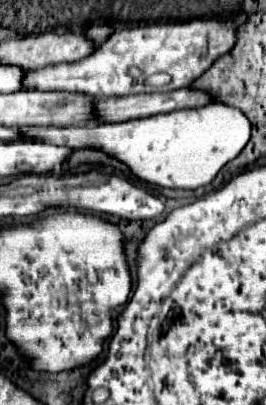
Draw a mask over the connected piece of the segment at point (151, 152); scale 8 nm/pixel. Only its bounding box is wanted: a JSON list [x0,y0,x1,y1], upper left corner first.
[20,103,250,189]

